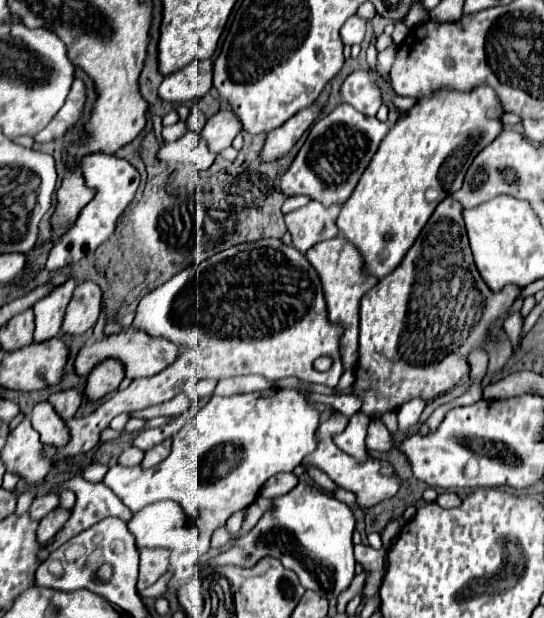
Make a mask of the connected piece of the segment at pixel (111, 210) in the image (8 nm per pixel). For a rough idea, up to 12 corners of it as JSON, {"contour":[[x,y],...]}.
{"contour":[[117,156],[81,164],[97,194],[49,252],[49,272],[113,234],[139,174]]}

